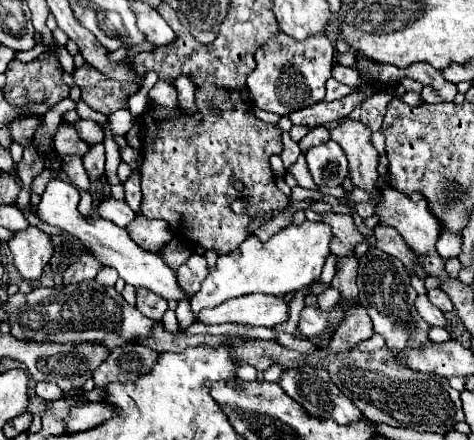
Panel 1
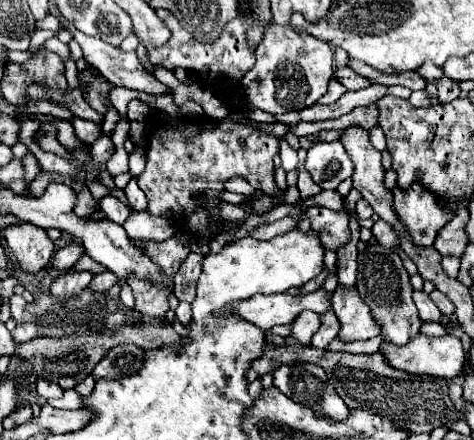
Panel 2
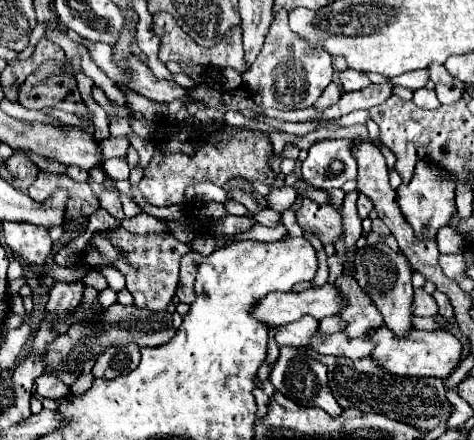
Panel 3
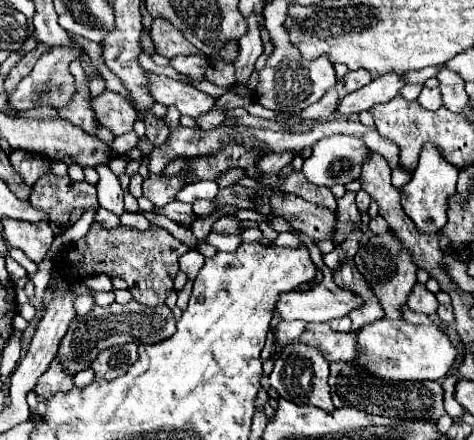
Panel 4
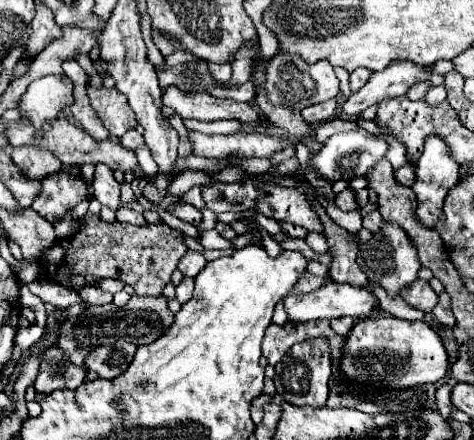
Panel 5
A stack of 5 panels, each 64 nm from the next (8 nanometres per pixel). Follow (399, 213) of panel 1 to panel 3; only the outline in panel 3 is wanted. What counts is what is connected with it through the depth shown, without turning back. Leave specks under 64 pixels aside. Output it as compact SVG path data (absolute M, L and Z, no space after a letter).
M428 158L418 160L410 184L402 184L396 190L400 210L402 210L404 218L412 224L412 228L416 232L416 238L420 238L420 240L434 238L438 228L448 224L452 214L456 212L454 188L456 188L456 178L450 178L448 170L440 168L440 164L432 164L432 160L428 160Z

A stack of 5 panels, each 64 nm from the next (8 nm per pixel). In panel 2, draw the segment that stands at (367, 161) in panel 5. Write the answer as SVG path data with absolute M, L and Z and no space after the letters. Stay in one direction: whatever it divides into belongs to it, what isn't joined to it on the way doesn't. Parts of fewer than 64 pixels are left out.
M340 140L334 142L316 142L308 150L308 158L304 162L306 172L322 190L336 190L338 184L352 176L354 164L348 158Z

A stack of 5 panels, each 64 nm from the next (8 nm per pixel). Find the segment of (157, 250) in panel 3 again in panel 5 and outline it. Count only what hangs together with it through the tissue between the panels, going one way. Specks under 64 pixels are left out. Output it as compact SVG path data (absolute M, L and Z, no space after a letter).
M86 212L82 220L86 226L82 226L74 236L56 240L40 256L40 266L46 280L76 292L86 286L98 286L98 282L104 278L118 278L124 284L130 284L138 296L158 296L170 282L170 274L176 270L178 260L188 250L184 234L164 222L132 226L104 222L100 214L92 212Z

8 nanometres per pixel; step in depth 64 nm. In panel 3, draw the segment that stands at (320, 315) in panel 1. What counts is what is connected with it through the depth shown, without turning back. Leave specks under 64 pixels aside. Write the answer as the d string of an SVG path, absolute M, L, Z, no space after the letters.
M302 316L296 322L284 324L276 328L276 342L278 346L296 346L296 348L306 348L312 334L316 332L318 322L312 316Z

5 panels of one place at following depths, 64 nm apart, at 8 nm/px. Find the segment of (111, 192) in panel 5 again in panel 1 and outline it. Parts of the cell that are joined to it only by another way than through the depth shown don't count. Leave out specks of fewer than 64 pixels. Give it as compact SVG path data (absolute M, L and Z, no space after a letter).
M108 196L108 198L104 198L104 200L100 202L98 214L100 214L100 218L110 220L110 222L114 222L114 224L118 224L118 226L128 226L128 224L134 220L134 216L136 216L136 214L130 210L130 206L126 204L126 200L116 200L116 198L112 198L112 196Z

